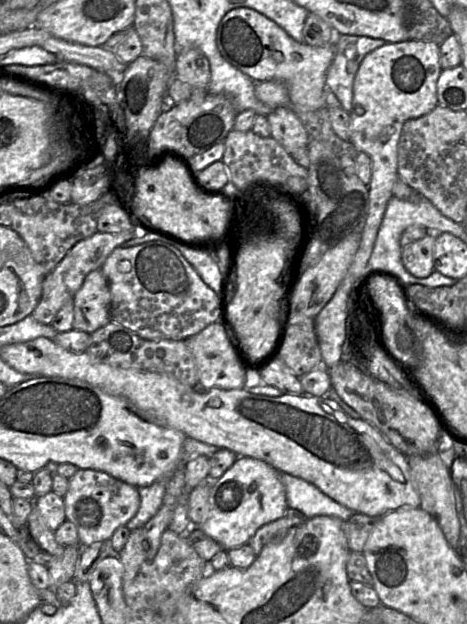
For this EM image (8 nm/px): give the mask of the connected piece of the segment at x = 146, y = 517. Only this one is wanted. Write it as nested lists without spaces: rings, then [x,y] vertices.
[[[162,478],[149,486],[138,488],[140,507],[136,515],[125,525],[133,530],[142,528],[158,512],[165,493],[167,478]]]

